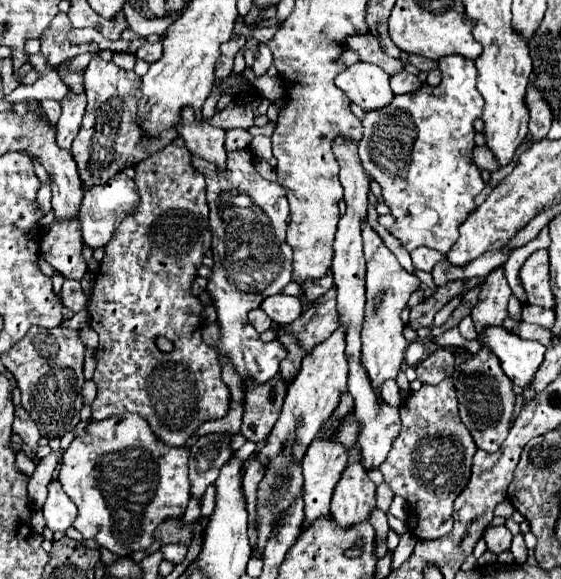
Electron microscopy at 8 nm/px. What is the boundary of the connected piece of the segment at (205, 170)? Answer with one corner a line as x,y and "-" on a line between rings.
227,150
227,170
219,170
217,166
205,162
203,158
191,154
193,168
205,176
207,182
207,204
209,204
209,230
213,234
211,238
211,252
213,252
213,266
211,276
207,278
207,292
213,300
213,306
217,310
217,322
221,328
221,338
215,344
217,354
227,358
235,372
241,376
241,382
245,378
251,378
255,384
265,384
269,378
273,378
279,370
281,358
285,358
285,350
281,350
281,344
277,340
263,342
249,326
247,314
255,308
259,308
261,300
267,296
279,294
289,282
291,282
291,264
293,264
293,250
289,250
285,242
285,228
287,228
287,216
289,216
289,202
285,198
285,188
279,186
279,182
265,180
255,170
255,156
251,150

